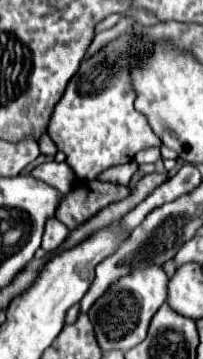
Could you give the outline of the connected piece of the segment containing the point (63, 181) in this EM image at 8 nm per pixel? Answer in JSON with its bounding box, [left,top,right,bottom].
[32,162,76,194]

